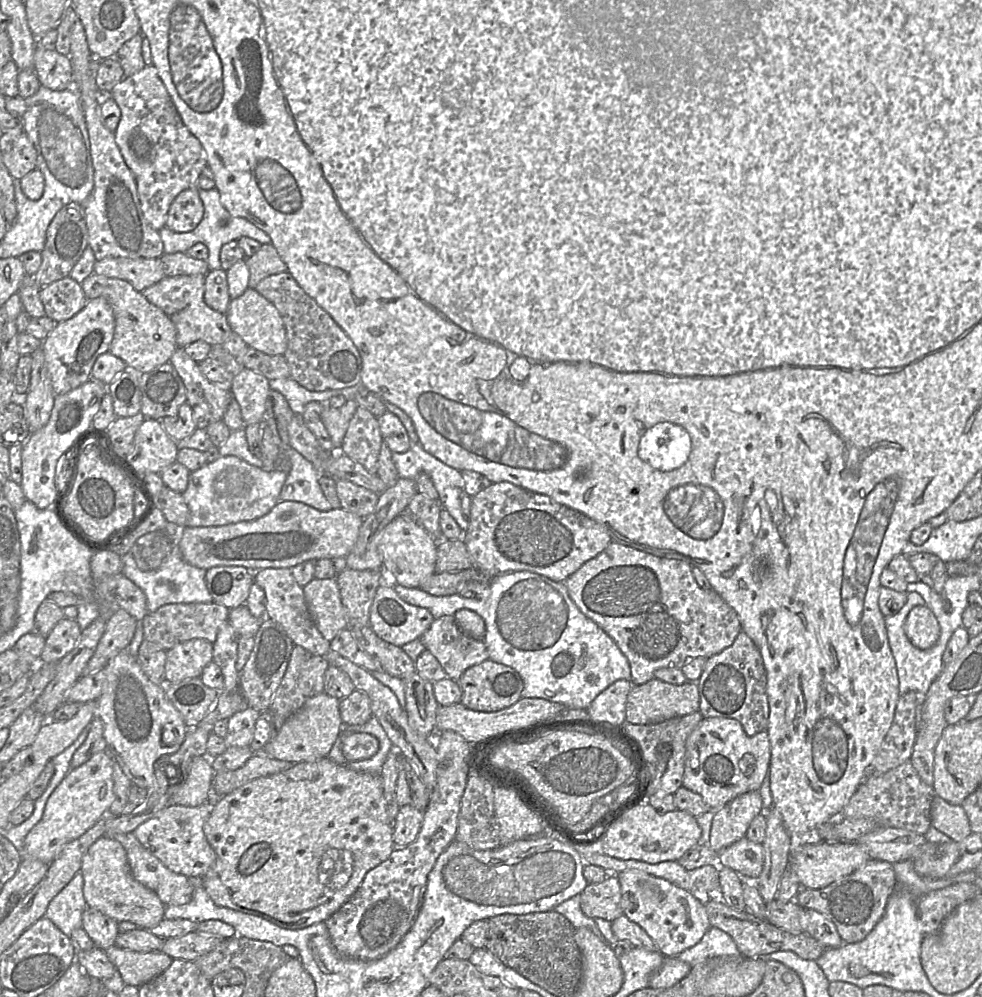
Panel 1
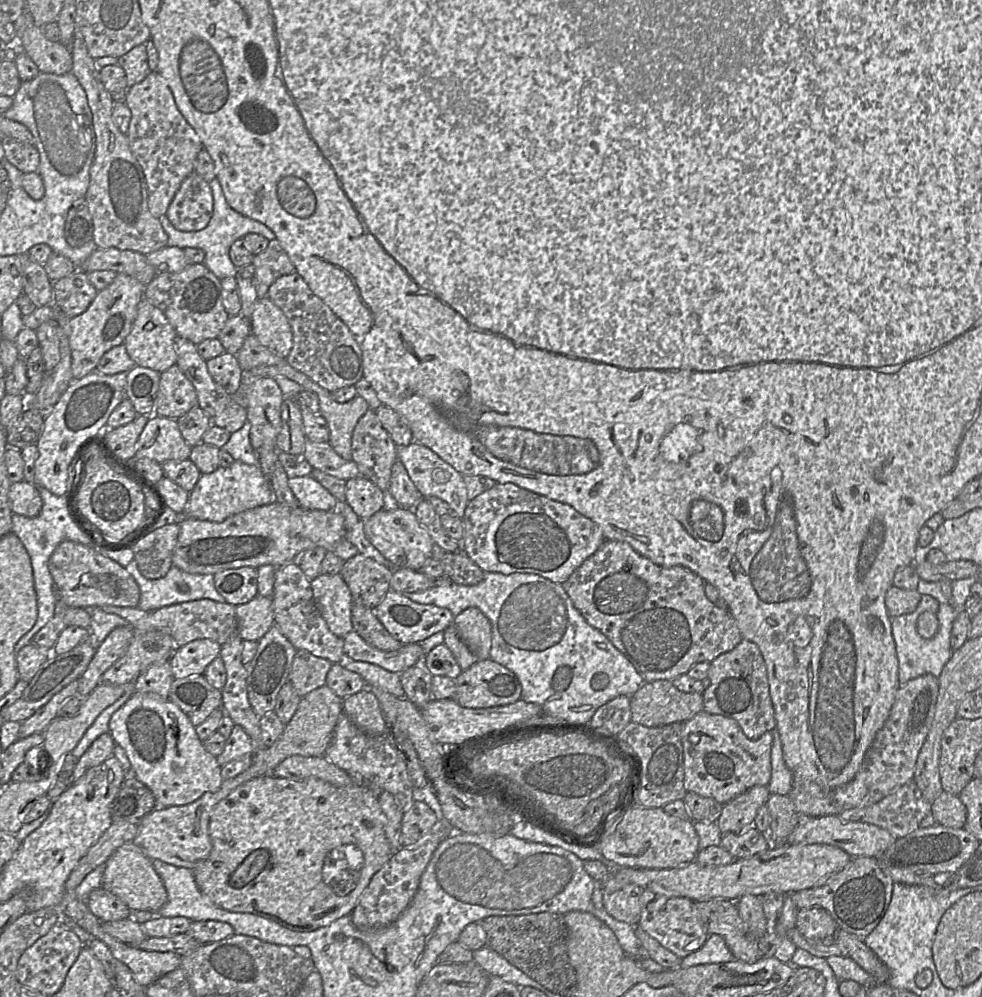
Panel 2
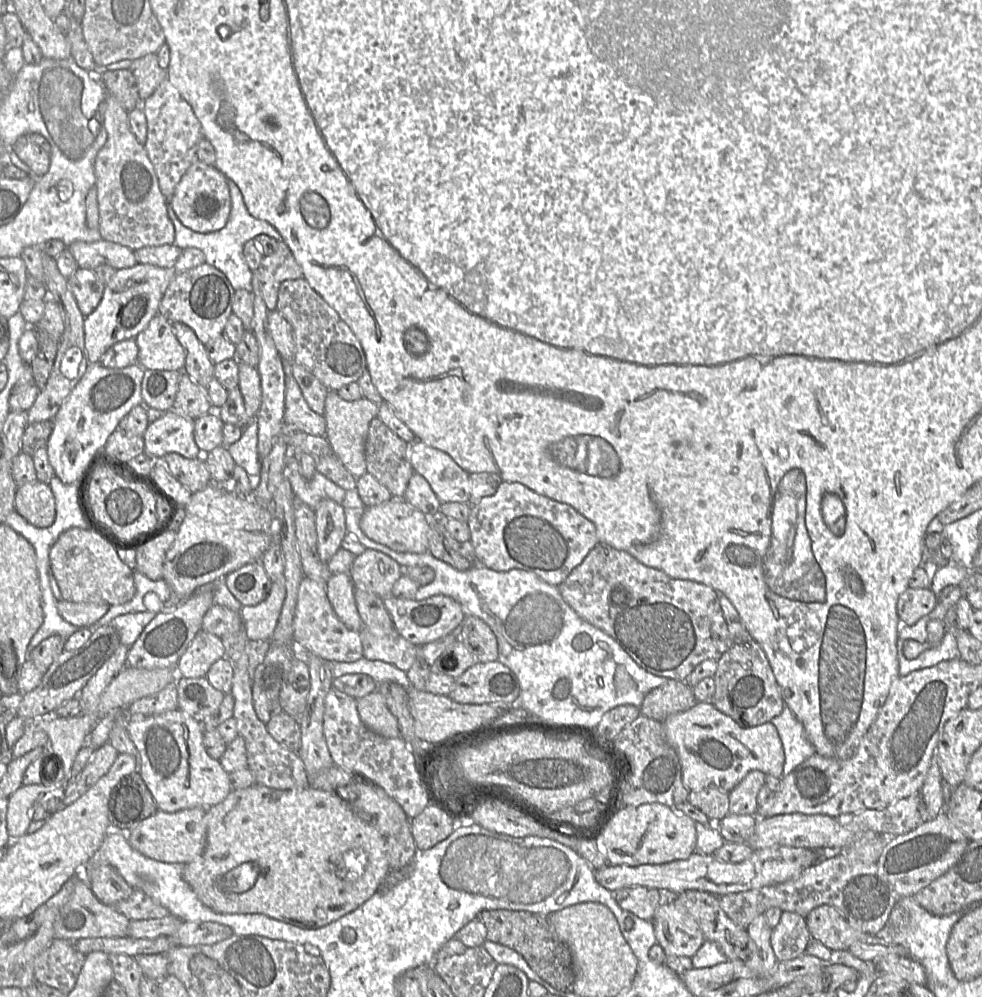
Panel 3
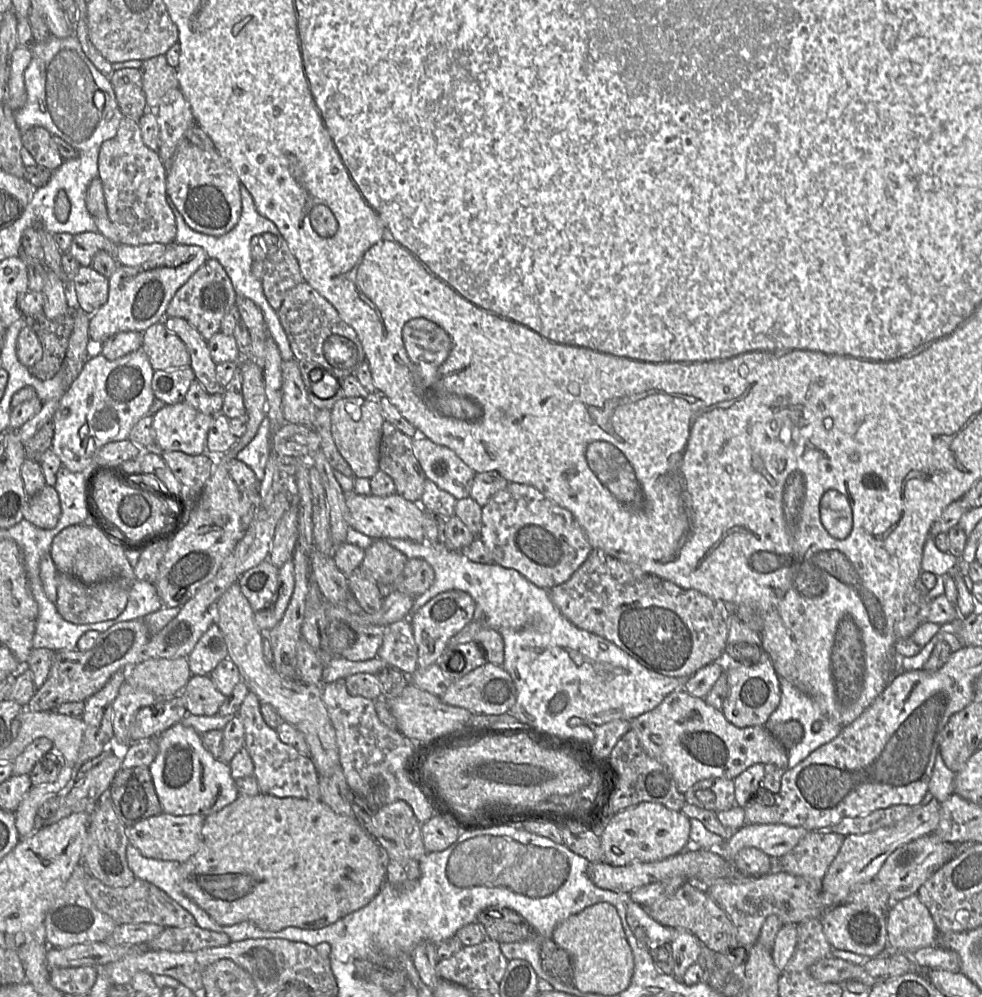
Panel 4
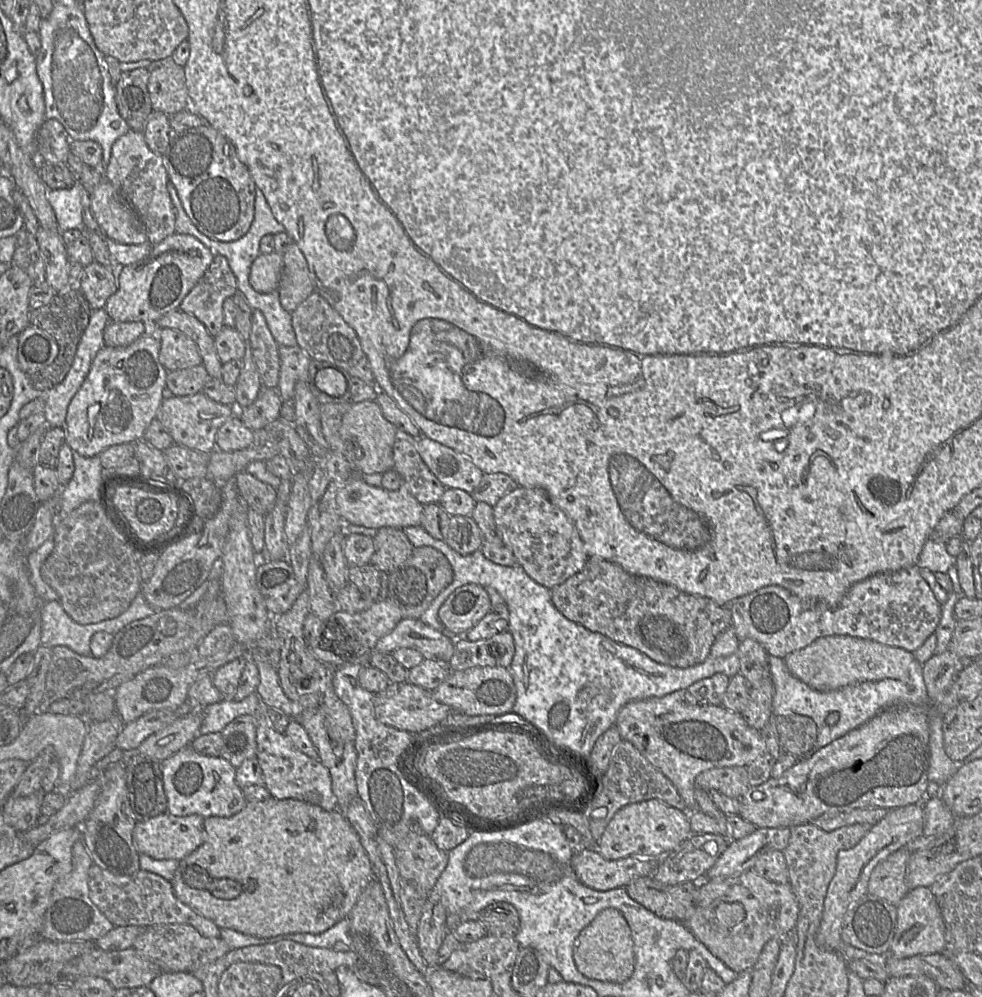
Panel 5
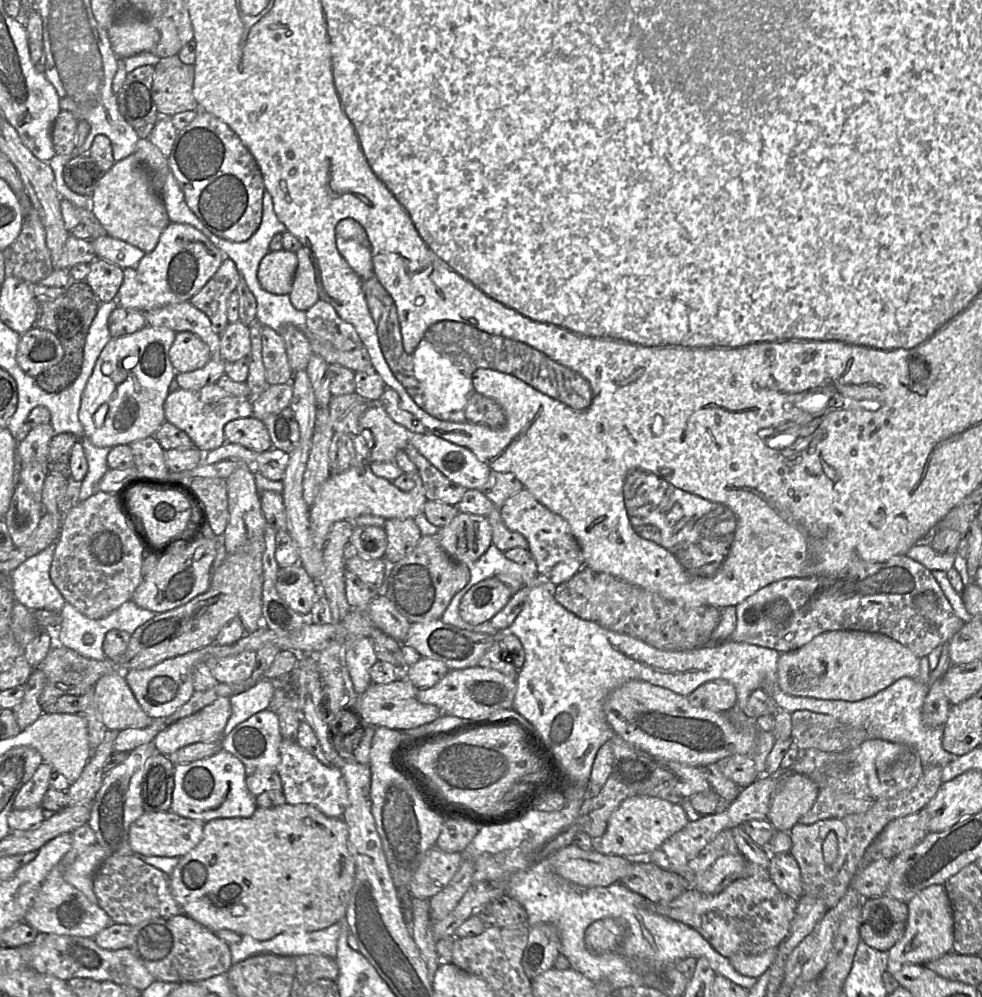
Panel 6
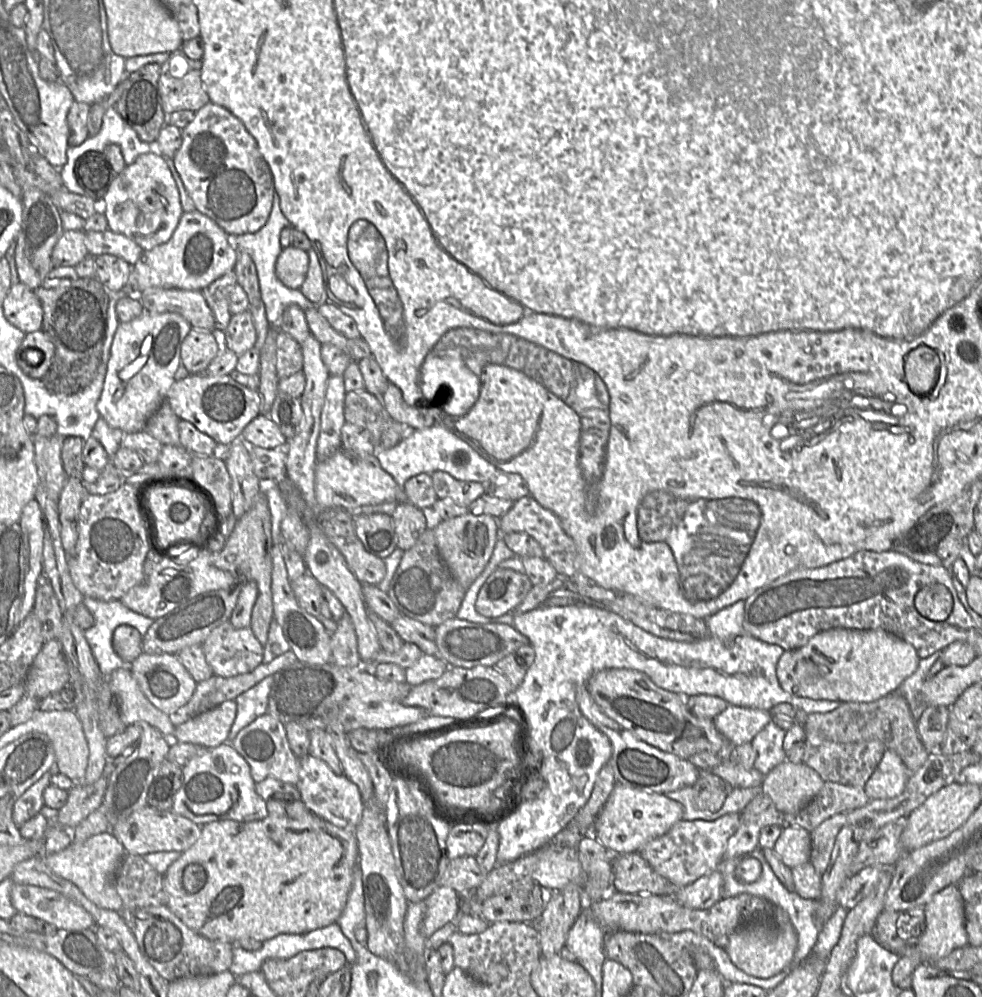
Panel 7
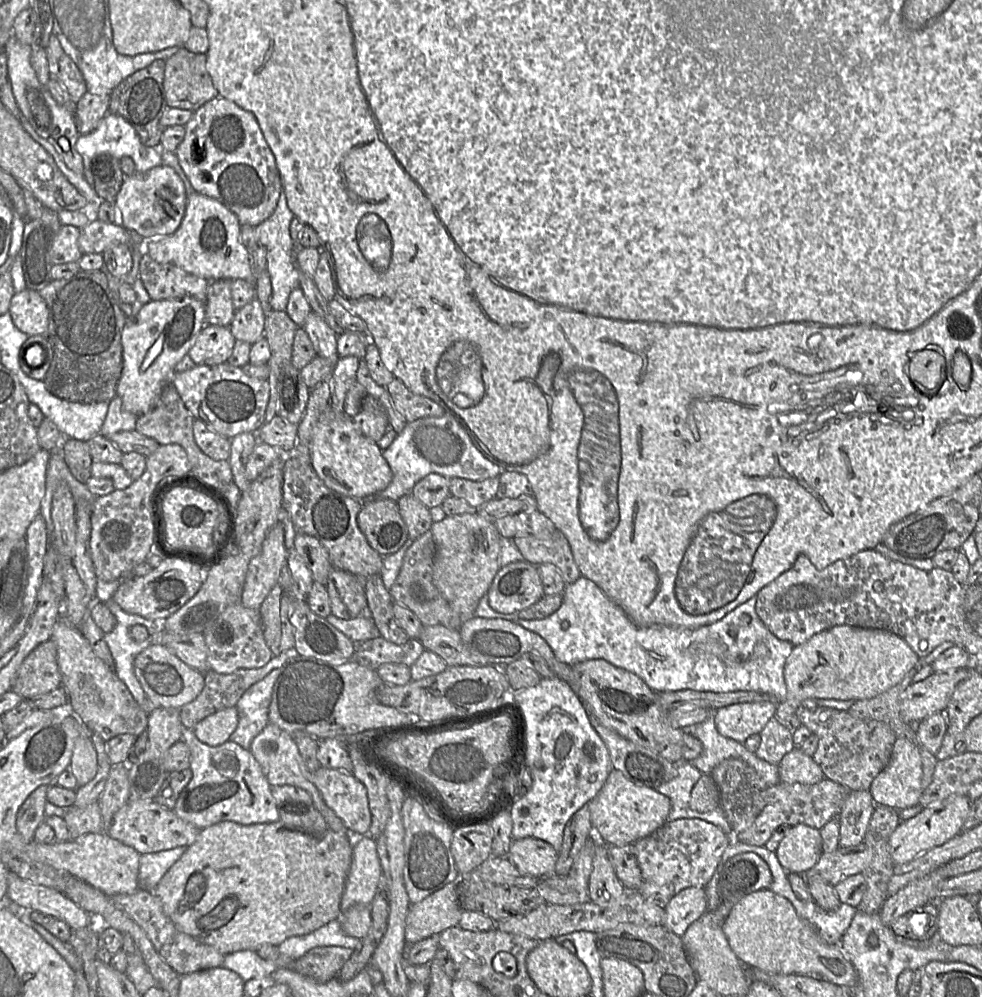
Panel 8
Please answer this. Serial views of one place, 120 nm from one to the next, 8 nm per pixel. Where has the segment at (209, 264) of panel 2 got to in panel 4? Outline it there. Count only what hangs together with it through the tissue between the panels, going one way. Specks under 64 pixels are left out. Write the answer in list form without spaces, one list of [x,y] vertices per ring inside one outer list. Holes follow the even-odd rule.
[[[242,185],[240,187],[240,193],[242,209],[239,221],[232,230],[221,236],[211,236],[191,229],[185,223],[183,217],[167,195],[167,202],[174,213],[176,222],[177,231],[174,242],[180,245],[197,245],[206,252],[208,258],[216,259],[223,266],[232,282],[238,298],[248,298],[260,308],[263,313],[269,334],[277,344],[283,361],[290,360],[293,359],[293,352],[291,350],[289,340],[280,322],[277,311],[270,306],[267,298],[265,297],[261,280],[254,276],[252,272],[253,258],[251,256],[250,250],[250,242],[253,236],[264,233],[272,233],[278,237],[281,235],[278,228],[271,220],[259,214],[259,212],[256,210],[251,194]]]

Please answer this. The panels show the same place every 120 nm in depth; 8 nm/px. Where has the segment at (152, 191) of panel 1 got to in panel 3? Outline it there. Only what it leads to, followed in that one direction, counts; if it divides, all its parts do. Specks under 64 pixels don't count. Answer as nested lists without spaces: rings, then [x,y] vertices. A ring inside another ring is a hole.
[[[168,78],[146,100],[139,101],[138,109],[144,112],[147,121],[147,139],[144,148],[157,175],[161,193],[170,202],[182,176],[197,160],[196,152],[203,138],[200,123],[191,106]]]

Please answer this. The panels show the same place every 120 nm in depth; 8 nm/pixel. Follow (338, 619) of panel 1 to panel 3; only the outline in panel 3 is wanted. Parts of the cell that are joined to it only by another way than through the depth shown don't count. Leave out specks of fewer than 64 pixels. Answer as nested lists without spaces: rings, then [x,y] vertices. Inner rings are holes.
[[[332,574],[325,587],[328,600],[338,618],[348,629],[360,631],[363,626],[356,606],[355,587],[349,575]]]

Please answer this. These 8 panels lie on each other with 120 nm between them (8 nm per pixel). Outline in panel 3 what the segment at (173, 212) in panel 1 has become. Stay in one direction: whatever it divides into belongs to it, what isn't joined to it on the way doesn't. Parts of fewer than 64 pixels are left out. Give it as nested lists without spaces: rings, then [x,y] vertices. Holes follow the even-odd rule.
[[[195,160],[177,184],[170,204],[180,222],[190,230],[199,233],[220,230],[226,225],[231,211],[227,177],[214,165]]]

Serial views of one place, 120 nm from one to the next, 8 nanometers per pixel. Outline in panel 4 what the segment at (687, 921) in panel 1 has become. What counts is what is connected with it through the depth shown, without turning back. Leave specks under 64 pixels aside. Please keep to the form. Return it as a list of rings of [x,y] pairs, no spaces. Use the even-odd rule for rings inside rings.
[[[677,930],[675,938],[669,945],[674,960],[673,976],[682,980],[686,970],[698,962],[703,945],[692,933],[686,930]]]

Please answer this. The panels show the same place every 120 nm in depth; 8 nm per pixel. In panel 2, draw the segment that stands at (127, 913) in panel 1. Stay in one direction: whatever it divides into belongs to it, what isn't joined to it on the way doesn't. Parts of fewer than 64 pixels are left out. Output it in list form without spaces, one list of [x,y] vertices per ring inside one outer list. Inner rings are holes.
[[[133,842],[117,848],[105,862],[101,886],[124,901],[131,911],[157,913],[167,901],[164,883],[153,868],[151,859]]]

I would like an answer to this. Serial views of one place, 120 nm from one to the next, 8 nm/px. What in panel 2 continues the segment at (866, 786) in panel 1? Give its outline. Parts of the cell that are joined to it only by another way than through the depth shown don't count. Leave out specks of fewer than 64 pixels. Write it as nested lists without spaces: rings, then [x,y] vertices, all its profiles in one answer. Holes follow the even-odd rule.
[[[914,780],[897,788],[877,803],[842,811],[839,817],[844,821],[859,821],[884,828],[895,838],[902,838],[920,827],[923,818],[931,813],[932,803],[924,798]]]

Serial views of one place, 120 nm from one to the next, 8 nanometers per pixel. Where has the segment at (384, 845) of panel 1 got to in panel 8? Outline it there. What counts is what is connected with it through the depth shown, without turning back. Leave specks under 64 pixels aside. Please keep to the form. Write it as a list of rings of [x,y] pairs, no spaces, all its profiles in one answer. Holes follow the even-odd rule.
[[[280,820],[250,825],[242,825],[232,821],[219,822],[199,830],[195,842],[169,868],[153,892],[160,898],[164,912],[179,931],[192,936],[203,944],[212,946],[223,955],[240,950],[255,951],[262,945],[278,946],[287,938],[310,934],[327,923],[340,919],[340,903],[352,861],[354,840],[352,834],[340,834],[331,829],[327,829],[323,833],[309,833],[302,828],[285,824]]]

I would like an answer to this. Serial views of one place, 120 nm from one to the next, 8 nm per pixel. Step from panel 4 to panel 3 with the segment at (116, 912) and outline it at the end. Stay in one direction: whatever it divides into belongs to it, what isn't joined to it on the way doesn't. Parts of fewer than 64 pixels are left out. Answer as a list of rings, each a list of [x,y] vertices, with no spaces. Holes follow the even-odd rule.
[[[137,889],[133,891],[129,898],[116,903],[114,908],[130,921],[159,919],[170,915],[167,908]]]

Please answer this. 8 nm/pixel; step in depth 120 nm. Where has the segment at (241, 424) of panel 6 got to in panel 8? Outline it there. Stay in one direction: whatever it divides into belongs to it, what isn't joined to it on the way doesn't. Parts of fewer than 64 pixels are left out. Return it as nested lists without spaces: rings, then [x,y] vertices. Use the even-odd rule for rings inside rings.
[[[276,415],[257,431],[258,441],[264,442],[283,455],[288,455],[296,445],[298,425]]]

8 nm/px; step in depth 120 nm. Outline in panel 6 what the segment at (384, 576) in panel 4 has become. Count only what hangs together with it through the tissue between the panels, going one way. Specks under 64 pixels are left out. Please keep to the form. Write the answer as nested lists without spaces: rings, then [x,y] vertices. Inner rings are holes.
[[[412,518],[386,519],[383,528],[387,535],[384,558],[394,564],[409,554],[422,536]]]

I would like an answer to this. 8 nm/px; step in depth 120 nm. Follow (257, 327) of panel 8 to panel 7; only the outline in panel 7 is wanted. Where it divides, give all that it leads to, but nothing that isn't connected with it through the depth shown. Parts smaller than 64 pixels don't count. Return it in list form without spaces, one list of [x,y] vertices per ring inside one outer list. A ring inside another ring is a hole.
[[[249,309],[232,315],[226,330],[220,335],[223,349],[229,349],[238,356],[254,347],[256,338],[256,330]]]

